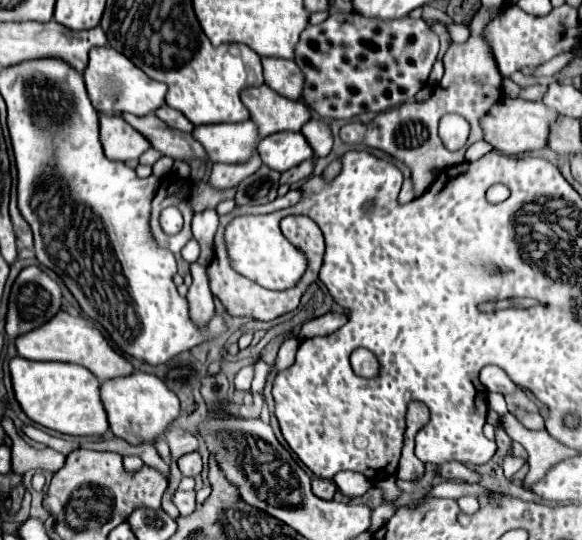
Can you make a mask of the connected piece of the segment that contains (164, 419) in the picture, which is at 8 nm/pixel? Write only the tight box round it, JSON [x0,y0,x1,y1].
[100,370,180,444]

